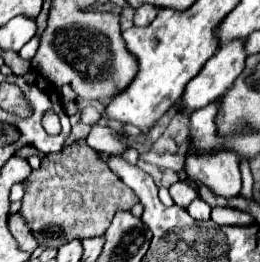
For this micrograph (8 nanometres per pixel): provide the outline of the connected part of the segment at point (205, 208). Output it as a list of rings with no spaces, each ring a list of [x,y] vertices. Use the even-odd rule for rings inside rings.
[[[196,198],[190,206],[188,206],[188,212],[190,216],[194,216],[196,220],[210,220],[210,206],[202,200],[202,198]]]

